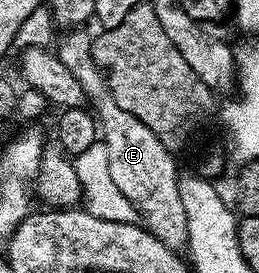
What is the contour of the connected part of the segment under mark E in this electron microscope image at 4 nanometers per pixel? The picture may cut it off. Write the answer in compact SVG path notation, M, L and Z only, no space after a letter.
M79 27L65 31L64 37L59 37L60 45L58 40L54 51L62 66L66 66L66 70L70 70L78 82L82 82L85 101L94 109L98 132L106 146L106 158L110 158L110 178L114 178L114 186L118 186L118 190L130 198L143 227L152 232L158 242L177 250L187 249L188 219L182 207L182 194L178 190L181 173L176 172L177 157L168 152L148 126L119 108L91 54L93 33L84 31L88 30Z

